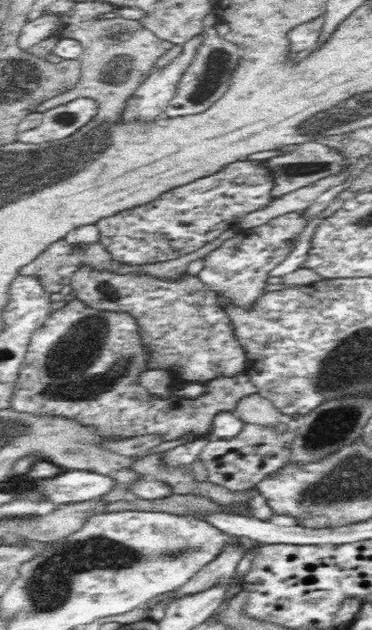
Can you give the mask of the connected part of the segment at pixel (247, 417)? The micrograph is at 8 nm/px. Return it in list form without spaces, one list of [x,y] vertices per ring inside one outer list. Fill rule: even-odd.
[[[252,394],[252,396],[244,396],[238,400],[234,414],[244,422],[244,424],[284,424],[284,414],[274,406],[272,400],[262,398],[262,394]]]

